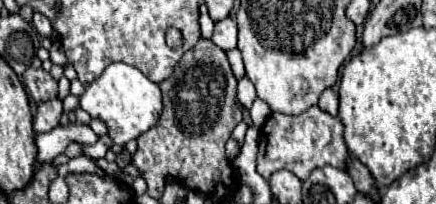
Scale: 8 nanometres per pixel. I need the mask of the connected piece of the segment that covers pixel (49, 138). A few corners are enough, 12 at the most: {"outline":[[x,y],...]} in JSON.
{"outline":[[79,121],[35,137],[37,159],[51,163],[69,143],[93,145],[99,137]]}

